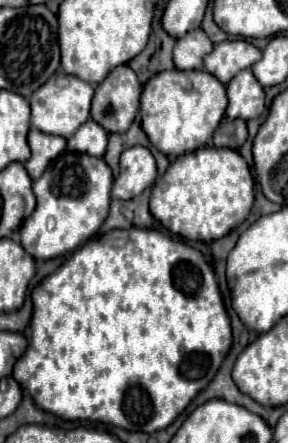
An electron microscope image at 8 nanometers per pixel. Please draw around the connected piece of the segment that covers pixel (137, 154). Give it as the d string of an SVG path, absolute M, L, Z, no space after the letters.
M129 147L121 153L119 175L113 181L111 195L115 199L127 201L143 193L147 187L155 183L157 165L149 149L145 147Z

